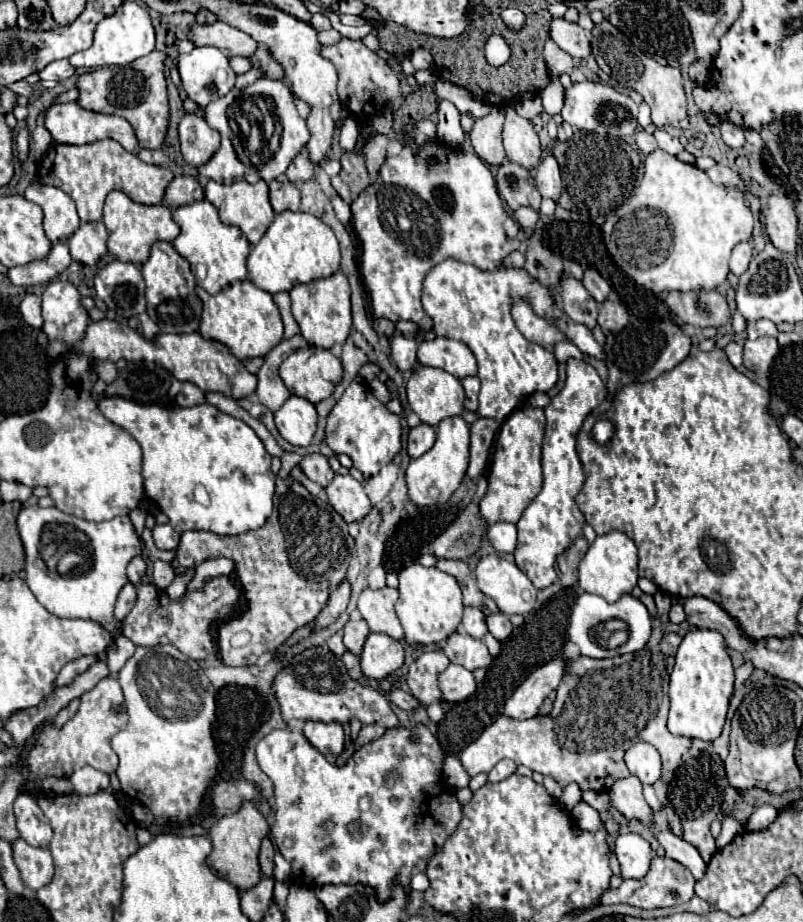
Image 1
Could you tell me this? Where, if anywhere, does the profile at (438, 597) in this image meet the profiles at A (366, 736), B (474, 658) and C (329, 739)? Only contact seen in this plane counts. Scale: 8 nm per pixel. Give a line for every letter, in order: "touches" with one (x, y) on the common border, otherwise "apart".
A: apart
B: touches (449, 636)
C: apart

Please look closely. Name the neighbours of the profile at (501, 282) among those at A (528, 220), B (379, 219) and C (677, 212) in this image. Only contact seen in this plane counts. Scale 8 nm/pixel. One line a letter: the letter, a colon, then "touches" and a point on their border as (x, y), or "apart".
A: apart
B: touches (436, 264)
C: apart

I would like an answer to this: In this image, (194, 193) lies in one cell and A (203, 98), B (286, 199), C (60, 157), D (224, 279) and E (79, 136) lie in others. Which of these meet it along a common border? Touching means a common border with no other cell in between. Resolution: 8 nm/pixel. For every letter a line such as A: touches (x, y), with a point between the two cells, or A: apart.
A: apart
B: apart
C: touches (166, 189)
D: touches (188, 203)
E: apart

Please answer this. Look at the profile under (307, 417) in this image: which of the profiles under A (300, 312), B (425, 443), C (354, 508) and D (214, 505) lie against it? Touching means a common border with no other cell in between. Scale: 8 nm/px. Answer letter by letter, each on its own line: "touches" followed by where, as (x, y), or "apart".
A: apart
B: apart
C: apart
D: apart

